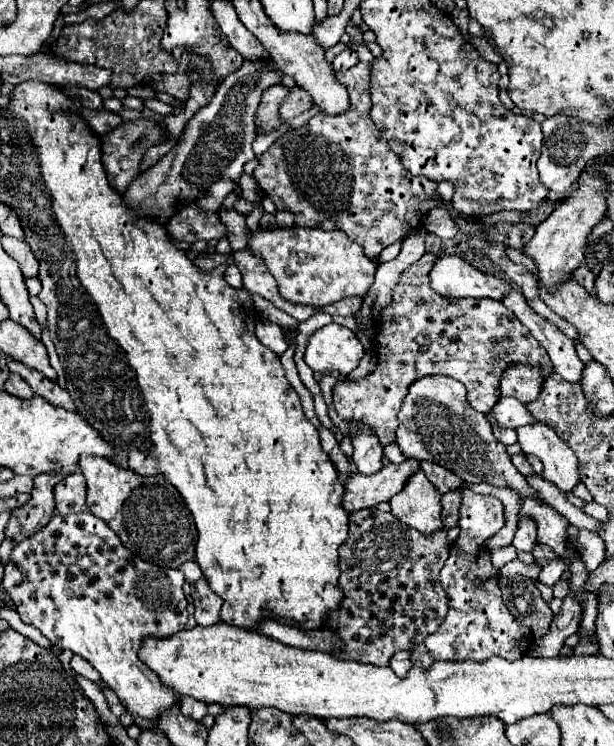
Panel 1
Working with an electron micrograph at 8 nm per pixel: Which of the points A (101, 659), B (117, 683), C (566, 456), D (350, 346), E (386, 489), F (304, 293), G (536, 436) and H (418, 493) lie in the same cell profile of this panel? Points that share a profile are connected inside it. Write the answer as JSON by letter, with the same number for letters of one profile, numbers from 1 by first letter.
{"A":1,"B":1,"C":2,"D":3,"E":4,"F":5,"G":2,"H":6}

